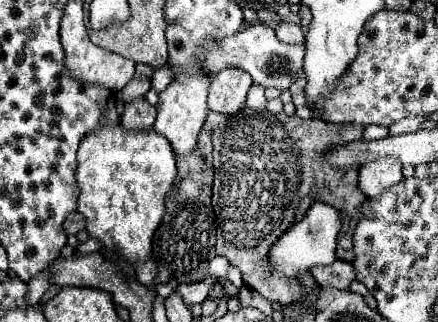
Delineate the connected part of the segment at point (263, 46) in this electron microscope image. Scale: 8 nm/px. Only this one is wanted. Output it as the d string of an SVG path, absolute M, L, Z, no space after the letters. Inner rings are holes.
M257 23L239 31L235 37L227 37L227 41L219 41L219 45L215 45L215 49L211 49L207 57L203 57L203 63L207 65L207 71L211 75L219 73L219 69L225 69L225 67L237 67L237 69L247 71L253 77L255 85L277 87L285 91L295 81L295 73L303 65L303 53L305 53L305 47L287 45L277 39L275 31L269 25ZM283 63L289 65L289 71L281 71Z

